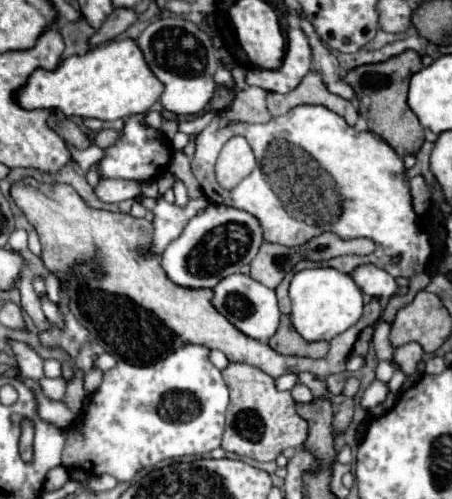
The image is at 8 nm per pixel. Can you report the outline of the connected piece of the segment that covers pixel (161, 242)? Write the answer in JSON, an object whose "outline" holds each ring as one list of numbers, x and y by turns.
{"outline":[[158,196,156,206,152,210,154,214,154,242,152,248,156,254,162,254,162,250,182,233,186,222,200,210,204,210,210,202,202,196,196,200,190,200,186,208,168,204,163,196]]}

